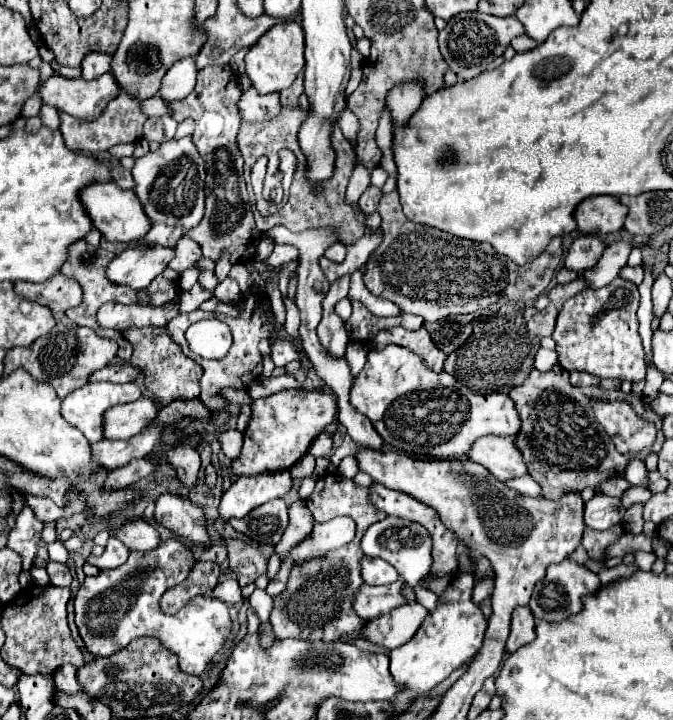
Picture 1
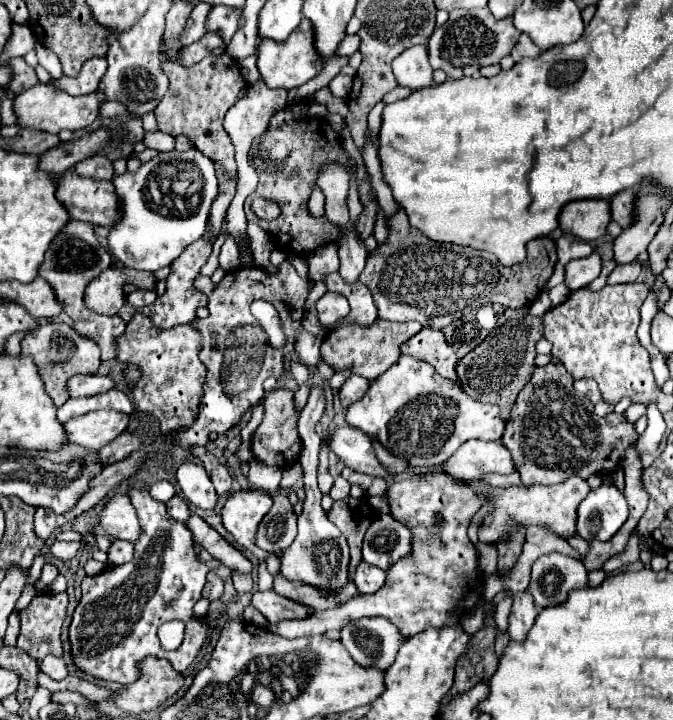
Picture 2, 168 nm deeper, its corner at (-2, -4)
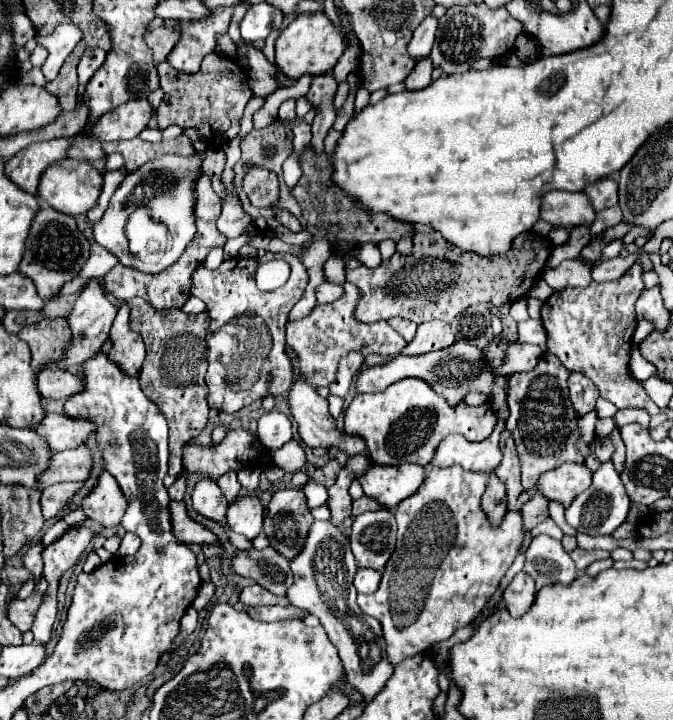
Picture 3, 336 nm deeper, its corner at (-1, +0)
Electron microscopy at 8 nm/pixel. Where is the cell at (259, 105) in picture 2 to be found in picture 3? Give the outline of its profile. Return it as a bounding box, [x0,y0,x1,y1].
[249,46,281,96]

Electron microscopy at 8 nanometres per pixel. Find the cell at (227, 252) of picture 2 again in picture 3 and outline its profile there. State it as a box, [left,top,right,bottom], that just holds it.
[217,192,253,238]

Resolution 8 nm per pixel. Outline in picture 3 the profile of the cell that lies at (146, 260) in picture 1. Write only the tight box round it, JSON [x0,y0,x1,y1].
[59,278,117,368]

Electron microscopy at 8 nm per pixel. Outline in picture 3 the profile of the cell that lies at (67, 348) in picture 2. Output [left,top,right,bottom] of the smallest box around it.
[17,318,71,372]

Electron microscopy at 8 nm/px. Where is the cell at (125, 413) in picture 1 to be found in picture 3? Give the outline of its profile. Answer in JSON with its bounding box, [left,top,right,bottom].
[35,414,95,452]

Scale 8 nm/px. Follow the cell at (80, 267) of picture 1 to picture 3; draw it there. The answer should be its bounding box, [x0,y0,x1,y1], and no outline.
[19,208,91,300]

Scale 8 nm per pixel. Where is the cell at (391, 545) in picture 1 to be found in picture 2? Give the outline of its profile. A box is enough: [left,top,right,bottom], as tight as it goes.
[362,514,410,570]

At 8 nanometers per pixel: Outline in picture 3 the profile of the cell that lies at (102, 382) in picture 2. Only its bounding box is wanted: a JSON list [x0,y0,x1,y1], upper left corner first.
[37,368,83,400]

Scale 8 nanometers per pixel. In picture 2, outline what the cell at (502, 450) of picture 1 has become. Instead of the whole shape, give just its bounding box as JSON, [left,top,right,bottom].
[442,440,514,480]

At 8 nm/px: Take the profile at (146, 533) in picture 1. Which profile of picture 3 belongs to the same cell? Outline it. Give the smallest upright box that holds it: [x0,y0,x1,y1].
[81,472,127,528]

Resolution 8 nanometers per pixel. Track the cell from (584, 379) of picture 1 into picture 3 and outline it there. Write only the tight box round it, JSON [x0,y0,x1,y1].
[569,372,599,414]

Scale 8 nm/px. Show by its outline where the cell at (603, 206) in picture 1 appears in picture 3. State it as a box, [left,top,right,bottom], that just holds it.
[541,192,595,226]

